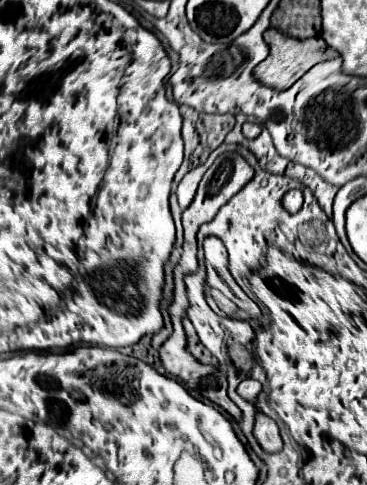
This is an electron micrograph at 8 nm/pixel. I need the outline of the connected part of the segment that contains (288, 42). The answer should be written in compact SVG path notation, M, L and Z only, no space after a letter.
M270 27L264 31L264 41L268 43L270 47L270 55L258 63L254 67L254 77L266 85L266 87L272 87L272 89L278 89L278 91L284 91L288 89L294 81L298 81L310 67L314 67L316 63L320 61L326 61L326 59L334 59L338 57L338 51L334 51L332 47L326 45L326 41L322 37L310 37L310 39L294 39L294 37L288 37L284 35L280 29L276 27Z

